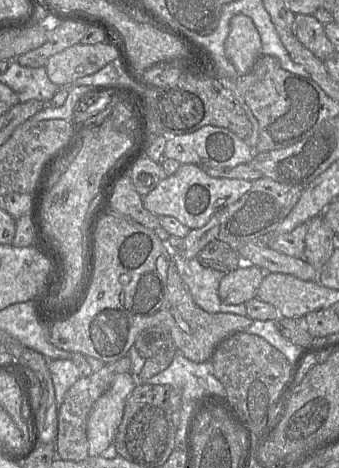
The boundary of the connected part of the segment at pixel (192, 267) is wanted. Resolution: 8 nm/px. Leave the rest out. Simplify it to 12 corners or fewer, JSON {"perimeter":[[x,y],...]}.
{"perimeter":[[173,251],[176,269],[195,304],[207,313],[247,316],[246,305],[218,295],[224,272]]}

